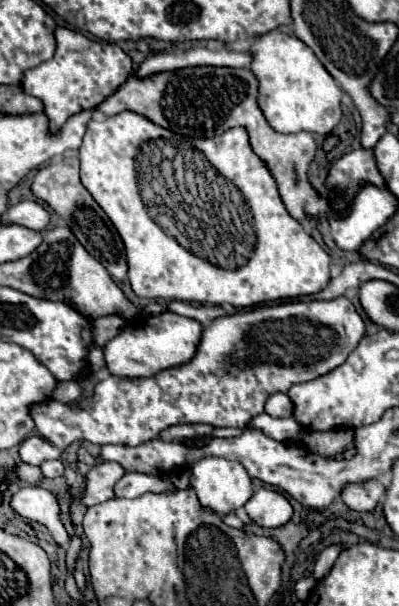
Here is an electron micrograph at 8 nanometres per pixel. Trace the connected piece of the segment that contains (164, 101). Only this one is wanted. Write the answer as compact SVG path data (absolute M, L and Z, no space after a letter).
M187 67L159 73L149 79L137 79L131 75L97 109L109 117L121 111L135 111L155 125L191 137L217 137L227 129L243 127L249 135L255 155L259 155L271 169L279 195L291 217L295 217L299 223L317 223L329 211L327 199L317 195L307 179L307 169L315 155L315 139L305 131L281 135L269 127L257 105L257 79L249 69Z

